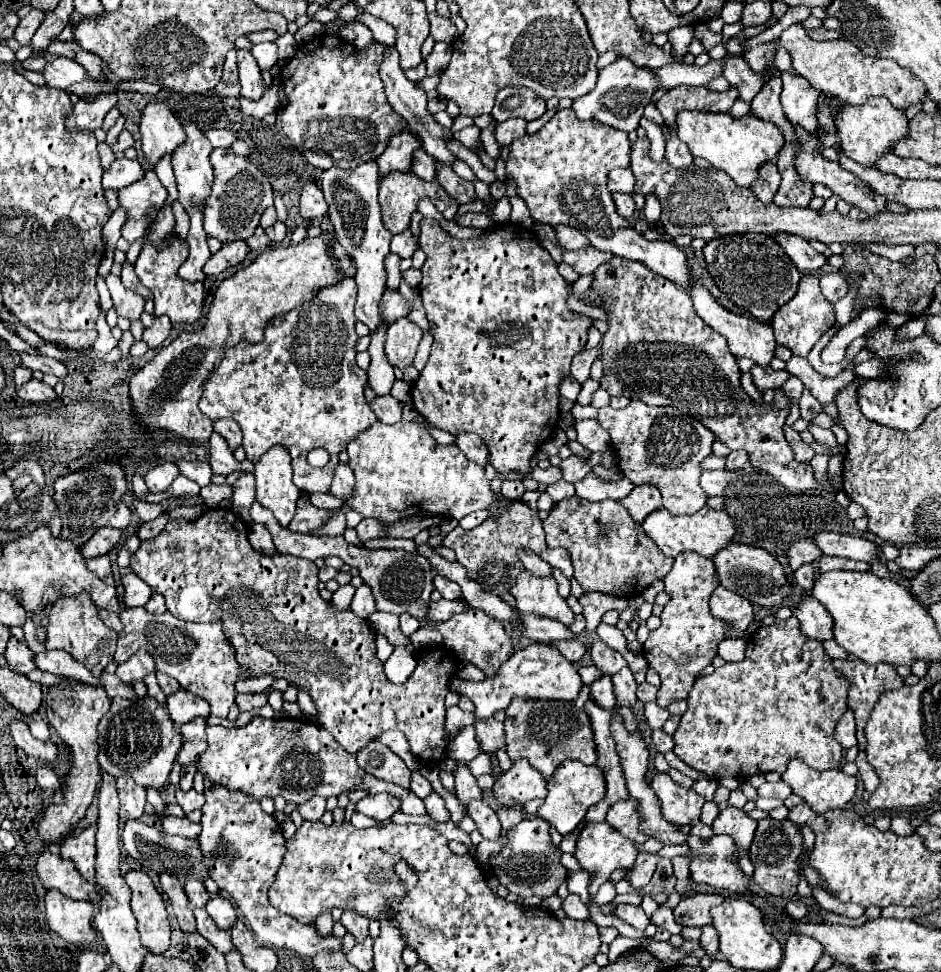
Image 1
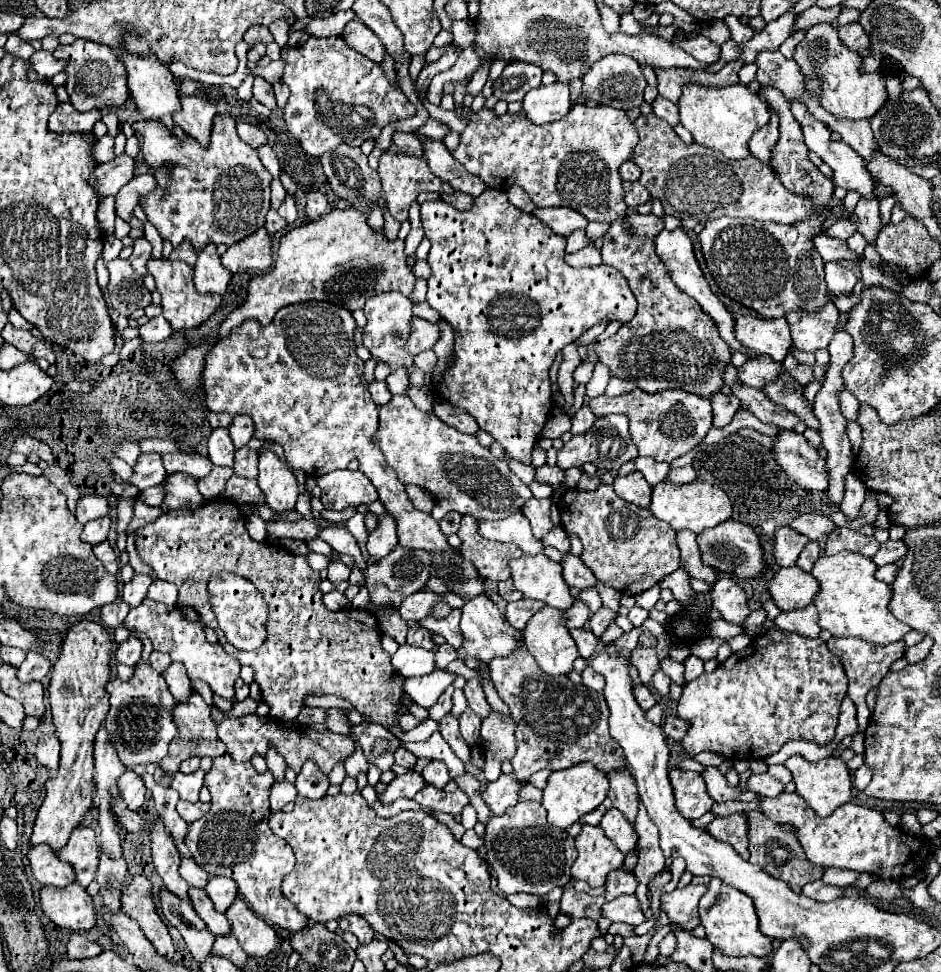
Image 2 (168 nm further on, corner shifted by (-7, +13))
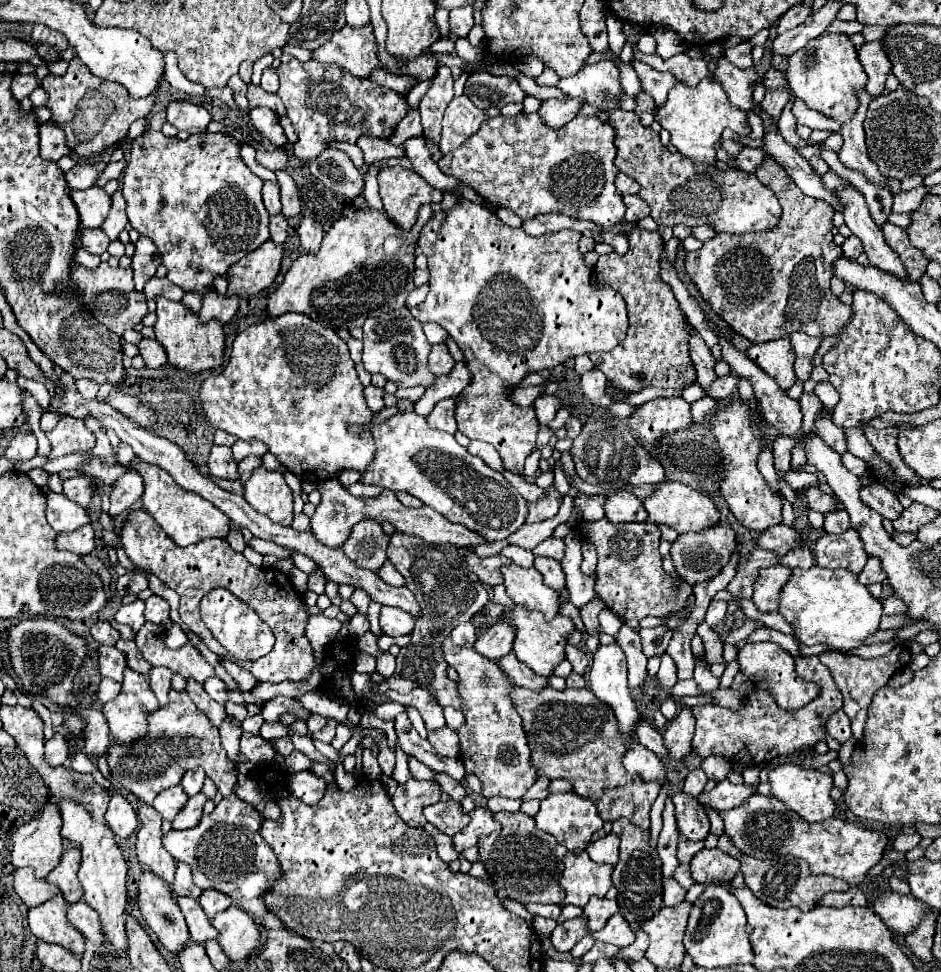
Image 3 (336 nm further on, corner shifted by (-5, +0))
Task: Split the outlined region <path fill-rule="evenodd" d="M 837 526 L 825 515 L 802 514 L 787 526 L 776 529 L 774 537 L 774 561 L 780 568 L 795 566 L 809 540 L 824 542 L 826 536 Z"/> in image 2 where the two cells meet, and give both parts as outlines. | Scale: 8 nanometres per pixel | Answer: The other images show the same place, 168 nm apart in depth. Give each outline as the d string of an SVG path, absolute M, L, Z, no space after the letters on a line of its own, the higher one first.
M816 513L802 514L790 521L787 526L789 529L808 537L808 540L821 540L822 542L837 527L829 517Z
M788 526L776 529L773 546L775 564L780 568L795 566L802 549L808 542L808 537L789 529Z

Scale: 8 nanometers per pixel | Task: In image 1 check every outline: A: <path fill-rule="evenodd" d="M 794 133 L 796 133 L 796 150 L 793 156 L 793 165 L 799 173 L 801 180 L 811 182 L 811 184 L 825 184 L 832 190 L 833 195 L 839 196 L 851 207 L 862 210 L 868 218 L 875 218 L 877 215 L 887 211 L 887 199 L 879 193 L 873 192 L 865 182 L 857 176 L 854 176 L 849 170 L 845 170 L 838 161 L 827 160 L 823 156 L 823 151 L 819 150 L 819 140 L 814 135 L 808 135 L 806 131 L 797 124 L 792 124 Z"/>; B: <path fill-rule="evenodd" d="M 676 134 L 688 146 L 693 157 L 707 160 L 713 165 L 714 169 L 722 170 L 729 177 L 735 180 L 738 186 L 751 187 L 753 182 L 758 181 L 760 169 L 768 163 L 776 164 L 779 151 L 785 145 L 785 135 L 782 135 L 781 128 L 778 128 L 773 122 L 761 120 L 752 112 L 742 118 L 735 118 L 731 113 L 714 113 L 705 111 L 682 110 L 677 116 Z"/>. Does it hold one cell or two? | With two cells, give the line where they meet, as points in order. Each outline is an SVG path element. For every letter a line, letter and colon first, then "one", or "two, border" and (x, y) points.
A: one
B: one

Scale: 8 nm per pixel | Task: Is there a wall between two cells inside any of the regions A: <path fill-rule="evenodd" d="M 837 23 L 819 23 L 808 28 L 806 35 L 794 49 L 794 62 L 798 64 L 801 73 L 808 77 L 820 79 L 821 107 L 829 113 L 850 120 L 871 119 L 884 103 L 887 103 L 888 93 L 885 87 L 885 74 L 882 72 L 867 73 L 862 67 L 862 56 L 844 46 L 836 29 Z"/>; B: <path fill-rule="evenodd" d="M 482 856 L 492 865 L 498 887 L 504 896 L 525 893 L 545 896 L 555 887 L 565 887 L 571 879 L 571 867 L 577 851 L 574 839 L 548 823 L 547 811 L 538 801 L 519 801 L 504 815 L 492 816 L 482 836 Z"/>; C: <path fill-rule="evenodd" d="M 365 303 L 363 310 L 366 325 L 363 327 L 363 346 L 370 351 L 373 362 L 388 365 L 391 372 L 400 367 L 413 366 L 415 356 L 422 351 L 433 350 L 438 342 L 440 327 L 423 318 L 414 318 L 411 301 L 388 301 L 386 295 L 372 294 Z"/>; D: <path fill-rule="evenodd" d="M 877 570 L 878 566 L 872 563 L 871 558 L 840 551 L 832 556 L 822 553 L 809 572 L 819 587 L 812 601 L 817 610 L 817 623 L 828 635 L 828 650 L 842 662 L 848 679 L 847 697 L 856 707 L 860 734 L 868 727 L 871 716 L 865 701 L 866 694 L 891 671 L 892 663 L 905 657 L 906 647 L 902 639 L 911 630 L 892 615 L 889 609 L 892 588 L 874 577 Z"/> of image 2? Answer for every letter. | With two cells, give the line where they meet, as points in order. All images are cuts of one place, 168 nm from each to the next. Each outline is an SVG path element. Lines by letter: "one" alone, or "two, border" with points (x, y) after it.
A: one
B: one
C: two, border (413, 317), (410, 324), (411, 330), (404, 343), (404, 347), (414, 356)
D: two, border (828, 636), (858, 636), (876, 645), (901, 640)

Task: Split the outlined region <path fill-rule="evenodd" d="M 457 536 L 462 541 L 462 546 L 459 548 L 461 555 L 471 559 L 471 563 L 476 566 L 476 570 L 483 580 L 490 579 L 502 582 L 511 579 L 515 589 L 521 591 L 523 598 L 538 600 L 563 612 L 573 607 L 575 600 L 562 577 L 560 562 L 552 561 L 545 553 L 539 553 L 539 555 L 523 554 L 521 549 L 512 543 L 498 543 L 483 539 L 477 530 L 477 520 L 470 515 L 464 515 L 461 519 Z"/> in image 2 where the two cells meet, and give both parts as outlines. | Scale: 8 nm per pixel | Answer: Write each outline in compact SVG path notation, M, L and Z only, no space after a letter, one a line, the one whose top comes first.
M470 515L461 519L457 536L462 541L461 555L471 559L483 580L502 582L511 579L509 564L523 554L516 545L483 539L477 530L477 520Z
M545 553L522 554L509 567L513 585L523 598L538 600L563 612L573 607L575 600L562 577L560 562L552 561Z

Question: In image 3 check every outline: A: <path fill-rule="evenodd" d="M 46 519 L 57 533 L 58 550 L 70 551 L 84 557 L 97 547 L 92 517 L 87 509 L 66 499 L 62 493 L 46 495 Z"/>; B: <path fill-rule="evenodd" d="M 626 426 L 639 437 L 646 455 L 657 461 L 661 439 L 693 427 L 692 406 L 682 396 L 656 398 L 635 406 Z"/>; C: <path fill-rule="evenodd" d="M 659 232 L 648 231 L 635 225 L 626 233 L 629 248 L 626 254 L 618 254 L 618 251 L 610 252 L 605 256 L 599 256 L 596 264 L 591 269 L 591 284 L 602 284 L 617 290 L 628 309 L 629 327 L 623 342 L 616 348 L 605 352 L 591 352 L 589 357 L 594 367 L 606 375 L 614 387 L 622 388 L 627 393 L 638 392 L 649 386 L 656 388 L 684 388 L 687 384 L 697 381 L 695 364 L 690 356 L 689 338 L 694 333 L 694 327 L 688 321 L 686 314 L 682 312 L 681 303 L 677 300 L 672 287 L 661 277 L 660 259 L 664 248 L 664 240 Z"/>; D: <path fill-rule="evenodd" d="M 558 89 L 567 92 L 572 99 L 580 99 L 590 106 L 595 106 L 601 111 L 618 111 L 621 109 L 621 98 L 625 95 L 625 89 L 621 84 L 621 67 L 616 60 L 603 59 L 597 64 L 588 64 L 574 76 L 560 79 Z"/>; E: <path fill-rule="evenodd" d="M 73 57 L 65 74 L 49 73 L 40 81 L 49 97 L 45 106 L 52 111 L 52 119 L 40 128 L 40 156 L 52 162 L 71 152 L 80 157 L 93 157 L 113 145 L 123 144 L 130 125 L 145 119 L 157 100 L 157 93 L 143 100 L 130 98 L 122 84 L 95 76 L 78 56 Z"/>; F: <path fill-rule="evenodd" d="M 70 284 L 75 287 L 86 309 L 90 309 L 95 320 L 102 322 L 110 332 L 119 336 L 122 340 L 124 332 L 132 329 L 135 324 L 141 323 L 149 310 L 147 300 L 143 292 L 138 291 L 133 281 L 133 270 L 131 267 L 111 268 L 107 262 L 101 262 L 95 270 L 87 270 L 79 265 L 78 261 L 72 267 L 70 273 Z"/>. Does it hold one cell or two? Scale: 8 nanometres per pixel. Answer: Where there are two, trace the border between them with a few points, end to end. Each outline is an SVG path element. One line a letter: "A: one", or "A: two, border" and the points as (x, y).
A: two, border (89, 524), (79, 527), (74, 531), (57, 533)
B: one
C: one
D: one
E: two, border (50, 119), (65, 134), (65, 143), (73, 151)
F: one

